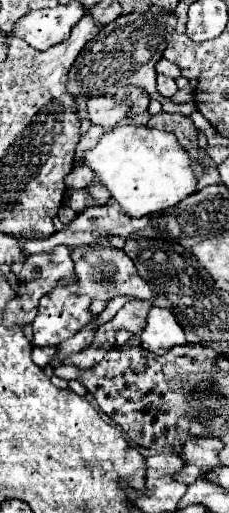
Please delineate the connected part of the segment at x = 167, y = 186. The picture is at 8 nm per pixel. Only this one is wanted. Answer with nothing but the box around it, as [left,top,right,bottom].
[85,125,197,217]

